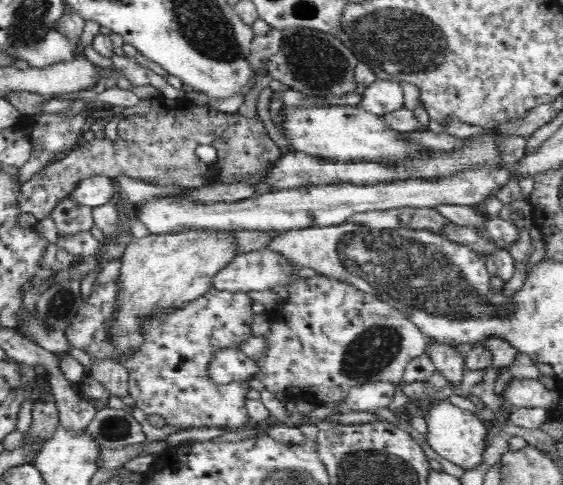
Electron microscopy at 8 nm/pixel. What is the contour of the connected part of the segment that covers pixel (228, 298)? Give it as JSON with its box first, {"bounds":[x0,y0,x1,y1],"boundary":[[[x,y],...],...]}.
{"bounds":[124,287,252,427],"boundary":[[[210,287],[202,296],[189,302],[186,307],[174,310],[172,314],[158,314],[147,323],[145,346],[124,363],[130,370],[129,395],[135,406],[146,415],[162,415],[166,424],[174,426],[207,427],[207,426],[242,426],[250,419],[244,400],[250,387],[246,381],[231,382],[225,386],[216,386],[208,377],[208,364],[214,358],[214,352],[220,348],[238,349],[238,344],[252,336],[252,299],[245,292],[216,290]]]}

